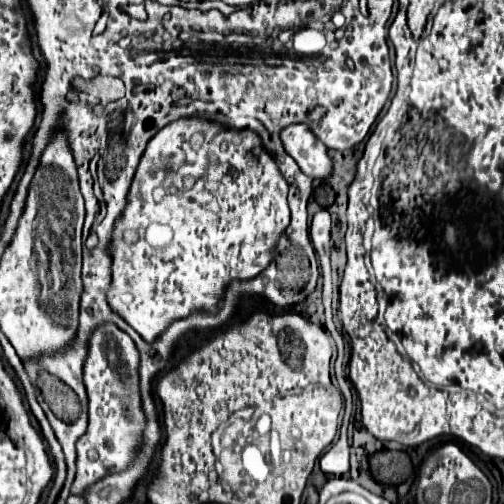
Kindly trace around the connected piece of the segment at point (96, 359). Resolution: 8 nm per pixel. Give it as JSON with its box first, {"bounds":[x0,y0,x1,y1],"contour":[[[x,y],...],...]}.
{"bounds":[71,322,145,494],"contour":[[[105,322],[91,330],[87,340],[87,358],[83,364],[83,384],[89,398],[89,426],[77,440],[77,474],[71,484],[71,494],[85,492],[85,488],[101,476],[123,470],[133,460],[139,434],[145,424],[139,398],[137,364],[137,348],[121,328]]]}

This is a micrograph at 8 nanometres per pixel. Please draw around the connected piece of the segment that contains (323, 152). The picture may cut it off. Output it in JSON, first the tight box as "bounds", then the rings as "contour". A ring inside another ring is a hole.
{"bounds":[279,124,331,180],"contour":[[[291,124],[279,132],[285,152],[299,164],[299,168],[317,180],[331,174],[331,158],[321,140],[313,134],[309,124]]]}

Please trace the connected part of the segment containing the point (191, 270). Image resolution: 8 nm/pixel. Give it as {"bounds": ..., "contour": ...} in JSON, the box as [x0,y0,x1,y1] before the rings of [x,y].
{"bounds":[109,118,289,342],"contour":[[[197,118],[191,120],[177,120],[161,132],[157,132],[149,144],[145,154],[141,156],[141,164],[135,172],[131,190],[129,190],[129,204],[125,208],[125,216],[121,216],[121,222],[117,222],[117,240],[113,240],[113,284],[109,288],[109,306],[121,314],[131,328],[135,328],[147,342],[153,342],[173,320],[189,316],[197,308],[205,310],[217,310],[217,302],[223,296],[225,284],[233,278],[253,278],[257,276],[273,258],[273,248],[279,238],[279,234],[289,224],[289,206],[287,206],[287,182],[281,176],[277,164],[267,154],[265,148],[261,148],[261,140],[251,130],[225,130],[217,124],[209,124]]]}

